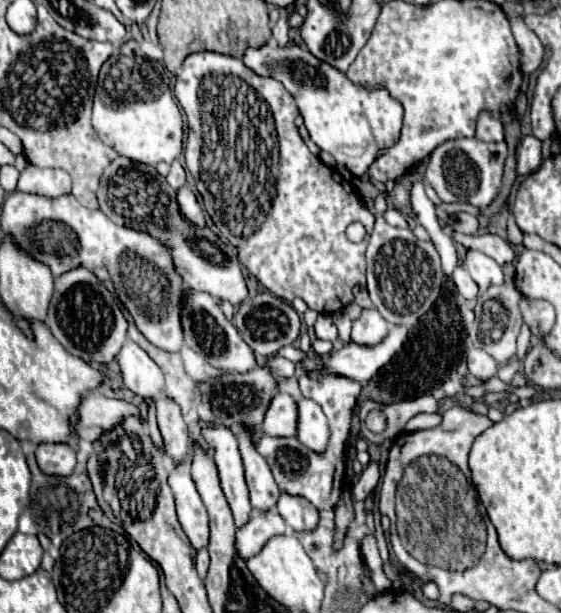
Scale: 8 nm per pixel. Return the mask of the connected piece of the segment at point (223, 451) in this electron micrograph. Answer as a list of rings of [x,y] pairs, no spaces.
[[[225,425],[203,427],[201,435],[207,441],[207,445],[215,449],[213,461],[219,473],[221,489],[235,517],[235,525],[241,527],[251,517],[251,503],[249,503],[249,491],[243,477],[243,463],[237,449],[237,439],[233,431]]]

